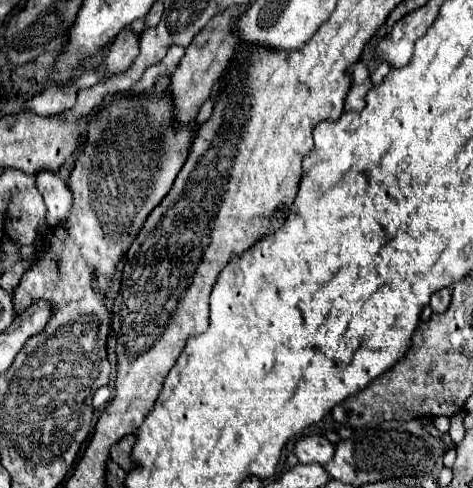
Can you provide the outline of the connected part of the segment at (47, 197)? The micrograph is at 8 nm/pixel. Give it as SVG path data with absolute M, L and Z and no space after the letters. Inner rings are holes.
M40 171L36 175L36 189L40 191L46 203L48 225L54 227L56 223L62 223L72 205L72 193L68 193L66 183L55 173Z

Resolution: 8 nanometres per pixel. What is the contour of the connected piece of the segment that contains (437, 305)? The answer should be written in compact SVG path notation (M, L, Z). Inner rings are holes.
M444 287L440 291L436 291L430 299L430 307L434 313L444 313L450 305L450 299L452 299L452 289L450 287Z

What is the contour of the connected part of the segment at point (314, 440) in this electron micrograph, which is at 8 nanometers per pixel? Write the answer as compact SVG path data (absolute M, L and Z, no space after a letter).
M306 435L294 445L294 455L298 463L328 463L334 455L334 445L320 435Z

